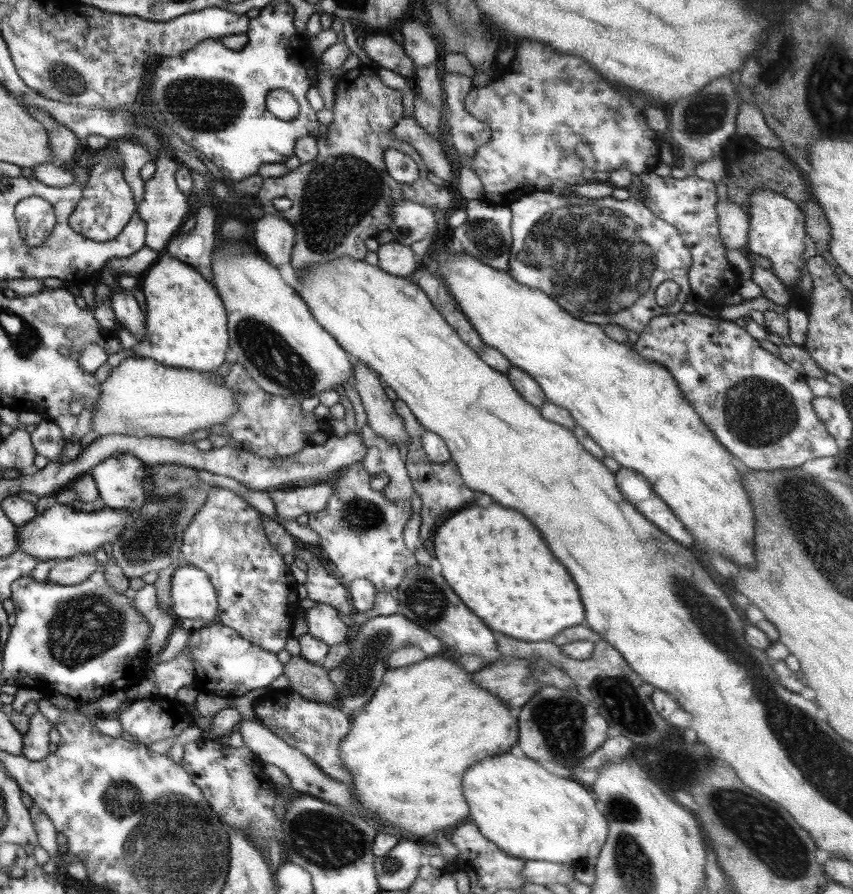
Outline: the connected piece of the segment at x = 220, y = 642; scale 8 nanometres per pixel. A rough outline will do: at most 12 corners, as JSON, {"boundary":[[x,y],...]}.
{"boundary":[[219,622],[182,648],[192,687],[233,698],[282,677],[275,656]]}

